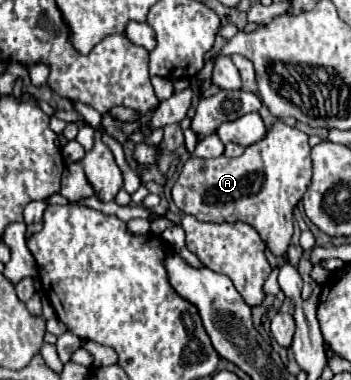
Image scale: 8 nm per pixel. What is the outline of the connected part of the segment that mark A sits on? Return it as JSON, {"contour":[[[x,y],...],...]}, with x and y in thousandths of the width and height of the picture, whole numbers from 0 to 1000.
{"contour":[[[786,316],[758,358],[707,384],[678,416],[536,416],[490,489],[490,526],[524,563],[547,563],[575,584],[712,589],[752,626],[758,653],[815,684],[838,547],[877,500],[877,479],[889,479],[883,395],[872,347]]]}

